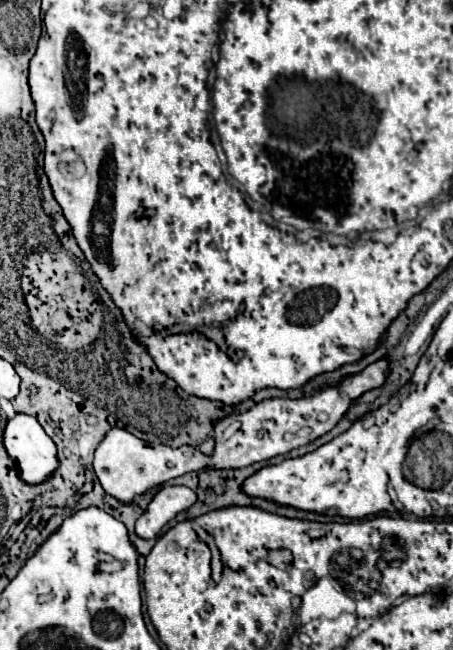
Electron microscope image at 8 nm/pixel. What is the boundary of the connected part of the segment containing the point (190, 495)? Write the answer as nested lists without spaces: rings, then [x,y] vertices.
[[[164,486],[150,502],[148,510],[136,522],[136,534],[144,540],[156,538],[162,526],[178,512],[188,510],[196,502],[196,492],[186,486]]]

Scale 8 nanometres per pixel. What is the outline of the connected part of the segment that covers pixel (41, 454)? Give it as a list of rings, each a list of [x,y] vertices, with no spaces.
[[[16,414],[14,418],[8,420],[6,430],[4,430],[4,446],[8,450],[8,456],[16,462],[16,468],[18,468],[22,482],[26,482],[26,484],[34,486],[34,484],[46,482],[60,466],[58,456],[56,456],[56,444],[44,432],[44,428],[38,424],[38,420],[32,416]]]

